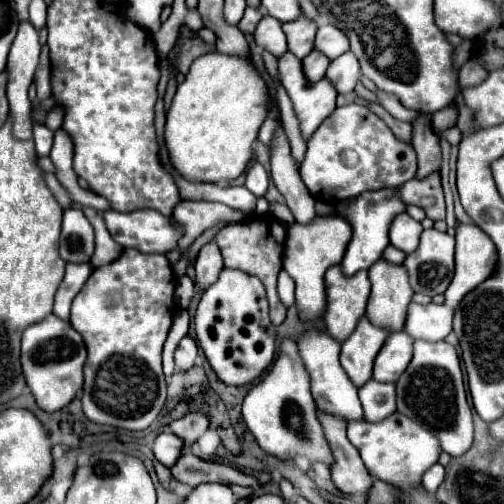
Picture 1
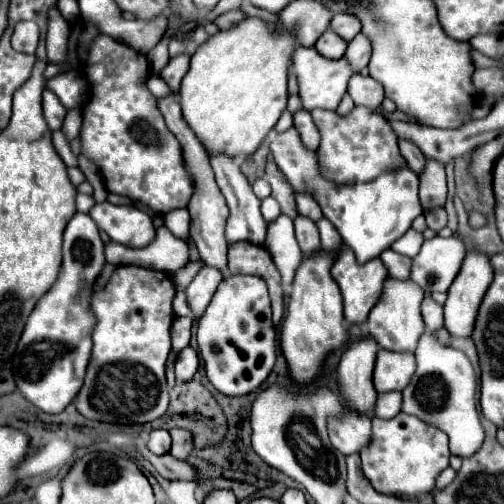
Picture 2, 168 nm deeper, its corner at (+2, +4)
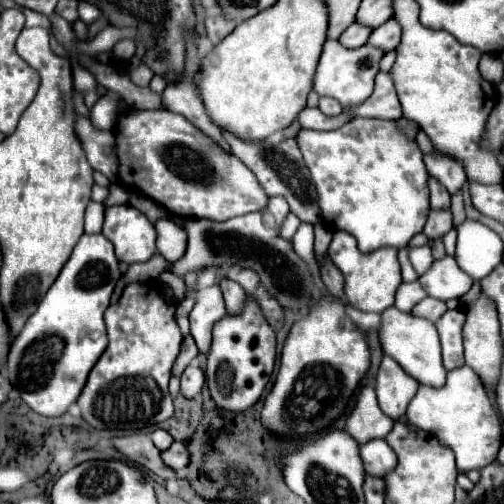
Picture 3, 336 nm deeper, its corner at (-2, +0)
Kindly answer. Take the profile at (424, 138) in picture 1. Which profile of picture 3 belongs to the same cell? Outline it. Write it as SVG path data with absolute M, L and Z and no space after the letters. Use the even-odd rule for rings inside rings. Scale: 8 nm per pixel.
M430 211L422 233L430 241L434 241L436 237L444 237L452 227L454 225L452 225L452 213L450 211Z

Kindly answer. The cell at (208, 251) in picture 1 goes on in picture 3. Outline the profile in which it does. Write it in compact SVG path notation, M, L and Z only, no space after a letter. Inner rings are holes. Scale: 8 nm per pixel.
M216 285L198 289L196 299L198 301L196 301L196 305L190 313L190 335L194 337L194 341L198 345L198 351L208 355L210 343L212 343L214 323L218 319L226 317L224 299L222 299L222 293Z

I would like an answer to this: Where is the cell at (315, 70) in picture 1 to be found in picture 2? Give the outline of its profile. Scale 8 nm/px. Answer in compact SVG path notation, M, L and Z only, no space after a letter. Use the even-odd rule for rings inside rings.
M330 29L316 41L314 47L322 57L330 57L330 59L340 59L346 51L346 43L336 33L332 33Z

